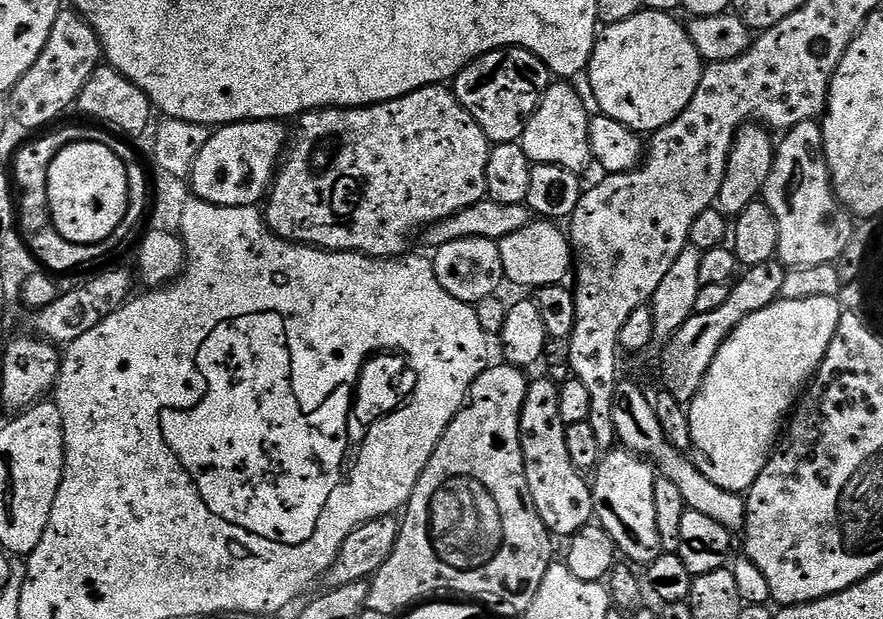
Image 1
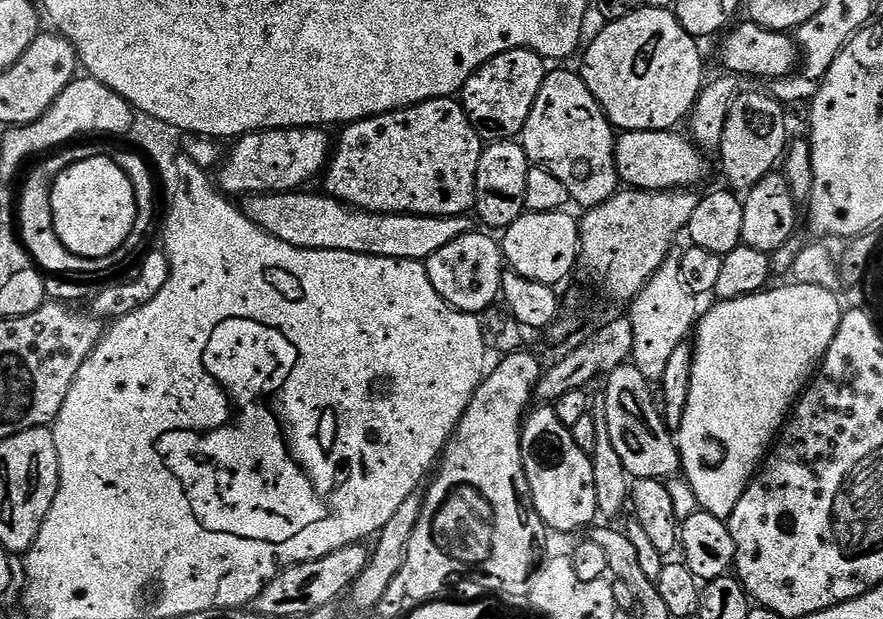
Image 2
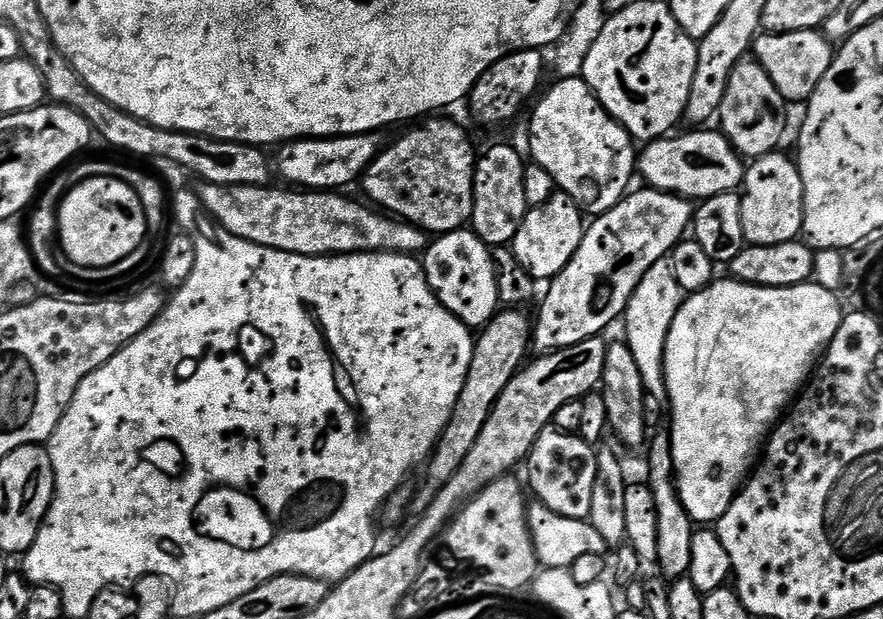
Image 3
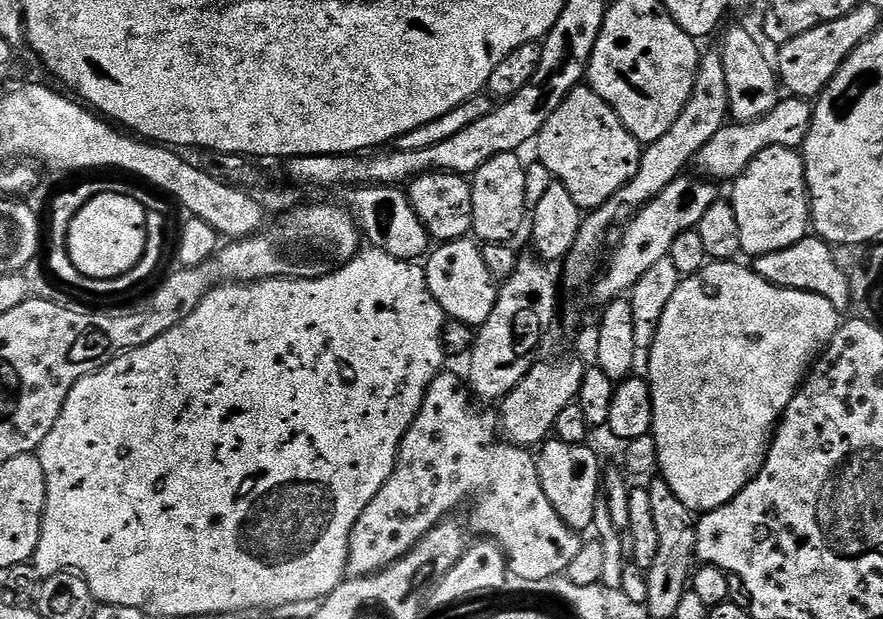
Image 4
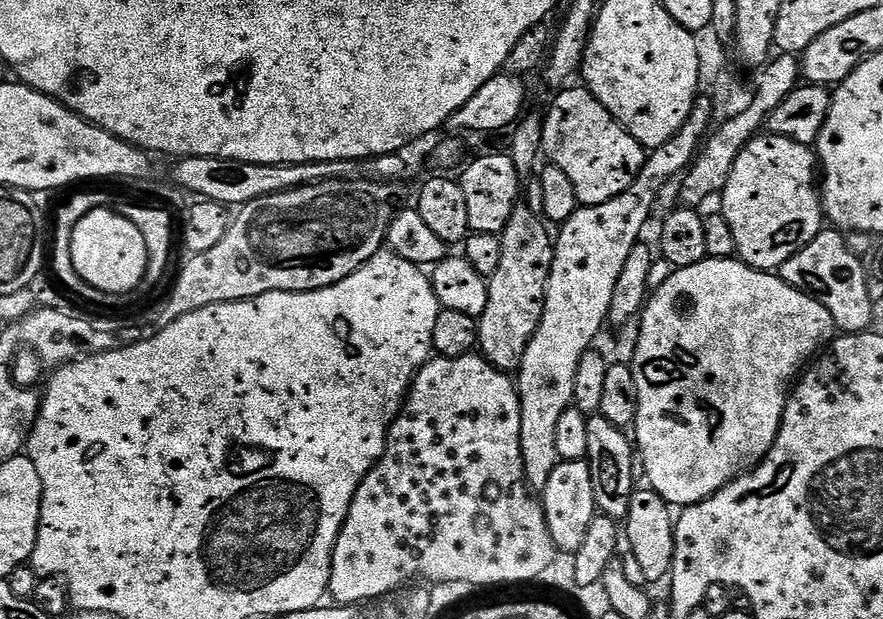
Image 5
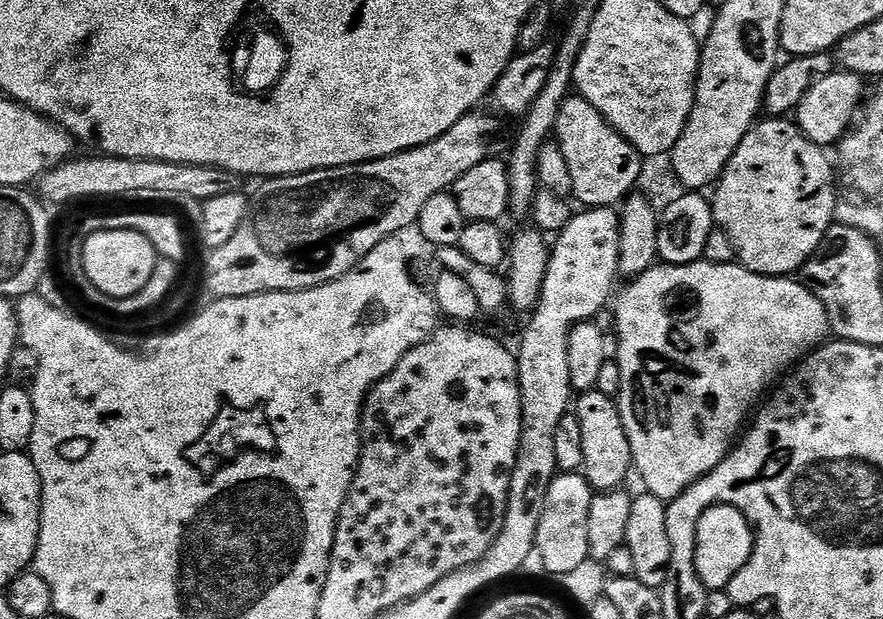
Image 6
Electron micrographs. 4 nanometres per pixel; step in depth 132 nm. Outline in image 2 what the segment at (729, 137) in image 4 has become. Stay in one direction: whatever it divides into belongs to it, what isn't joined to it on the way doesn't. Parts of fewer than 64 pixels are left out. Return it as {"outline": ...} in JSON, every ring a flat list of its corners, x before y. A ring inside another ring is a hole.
{"outline":[[621,131,616,137,616,169,621,185,641,192,667,192,688,190,696,186,692,184,702,183,708,172,705,153,687,135,678,133]]}

